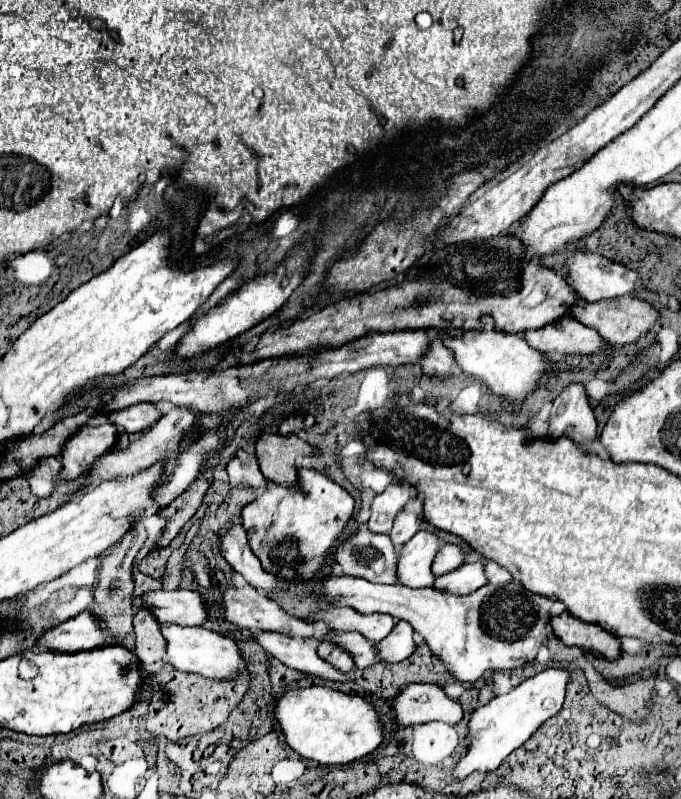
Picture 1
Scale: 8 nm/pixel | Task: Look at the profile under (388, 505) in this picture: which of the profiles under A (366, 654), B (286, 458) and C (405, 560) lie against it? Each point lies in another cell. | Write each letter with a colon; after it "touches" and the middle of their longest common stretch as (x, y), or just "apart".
A: apart
B: apart
C: apart

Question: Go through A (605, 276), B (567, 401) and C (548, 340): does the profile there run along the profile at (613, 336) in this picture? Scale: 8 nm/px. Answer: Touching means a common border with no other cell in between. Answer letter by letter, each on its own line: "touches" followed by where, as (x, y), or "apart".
A: touches (606, 299)
B: apart
C: touches (591, 328)

